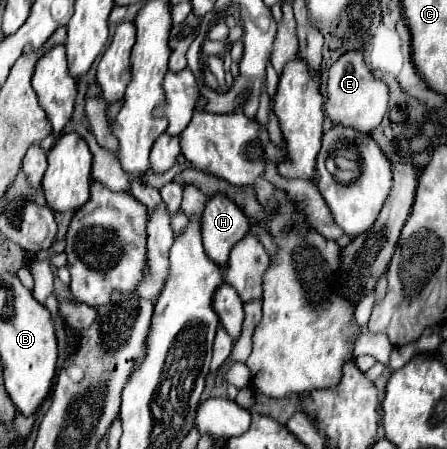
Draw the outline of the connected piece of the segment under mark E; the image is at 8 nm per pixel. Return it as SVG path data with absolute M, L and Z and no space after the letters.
M348 51L330 67L326 93L328 97L326 97L324 107L332 123L354 127L360 133L370 133L372 129L376 129L384 113L388 111L388 87L382 81L372 77L360 51Z

